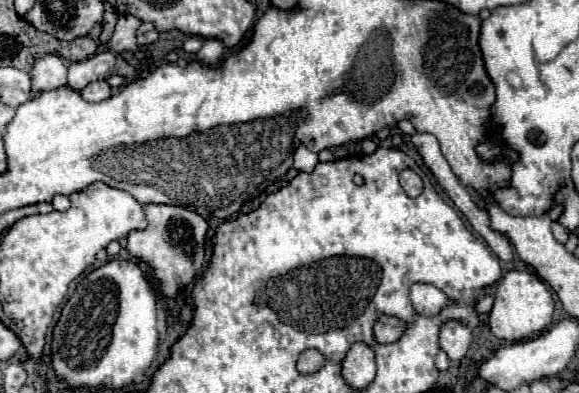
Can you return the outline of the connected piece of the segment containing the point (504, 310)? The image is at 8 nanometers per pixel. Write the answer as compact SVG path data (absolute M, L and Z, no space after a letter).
M509 271L497 283L495 303L489 313L489 329L495 337L505 341L519 341L529 335L537 335L551 325L553 297L549 287L529 271Z

